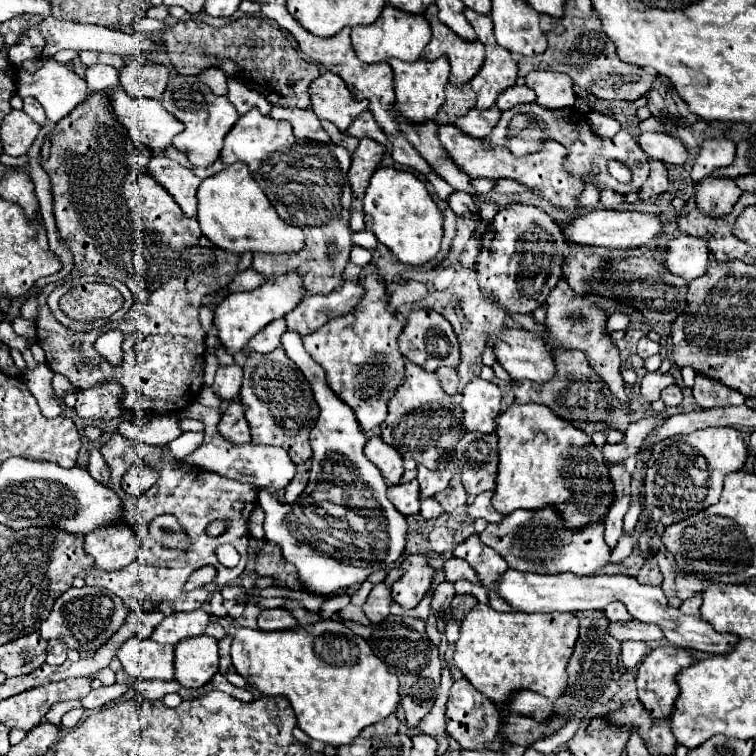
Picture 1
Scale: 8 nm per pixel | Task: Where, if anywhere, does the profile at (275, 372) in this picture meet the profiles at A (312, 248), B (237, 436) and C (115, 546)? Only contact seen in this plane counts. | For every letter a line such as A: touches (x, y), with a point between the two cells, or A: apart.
A: apart
B: touches (245, 418)
C: apart

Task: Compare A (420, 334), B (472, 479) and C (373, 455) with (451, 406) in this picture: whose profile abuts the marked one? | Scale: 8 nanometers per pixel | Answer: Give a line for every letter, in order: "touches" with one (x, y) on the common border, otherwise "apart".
A: touches (420, 366)
B: touches (458, 442)
C: touches (391, 446)

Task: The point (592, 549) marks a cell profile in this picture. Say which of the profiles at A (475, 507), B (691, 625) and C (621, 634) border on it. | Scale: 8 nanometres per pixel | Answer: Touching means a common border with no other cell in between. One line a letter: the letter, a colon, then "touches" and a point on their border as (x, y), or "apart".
A: touches (497, 522)
B: touches (551, 574)
C: apart

